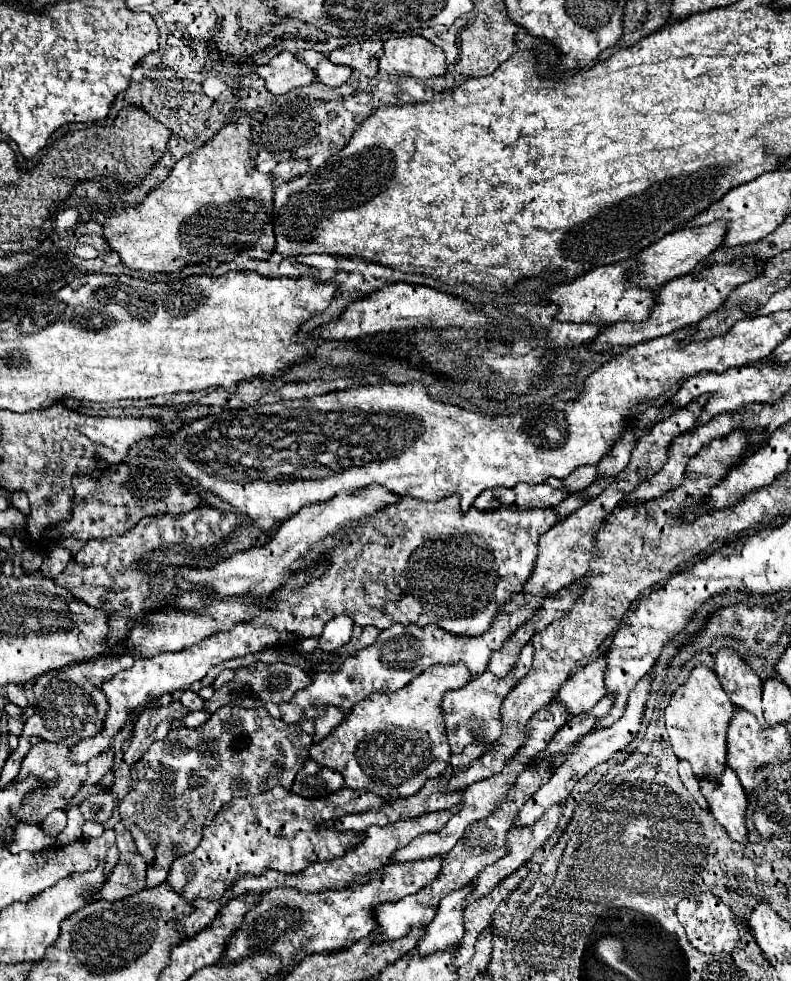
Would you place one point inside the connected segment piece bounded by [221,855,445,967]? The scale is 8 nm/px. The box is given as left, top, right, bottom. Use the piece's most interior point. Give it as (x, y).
(287, 923)

